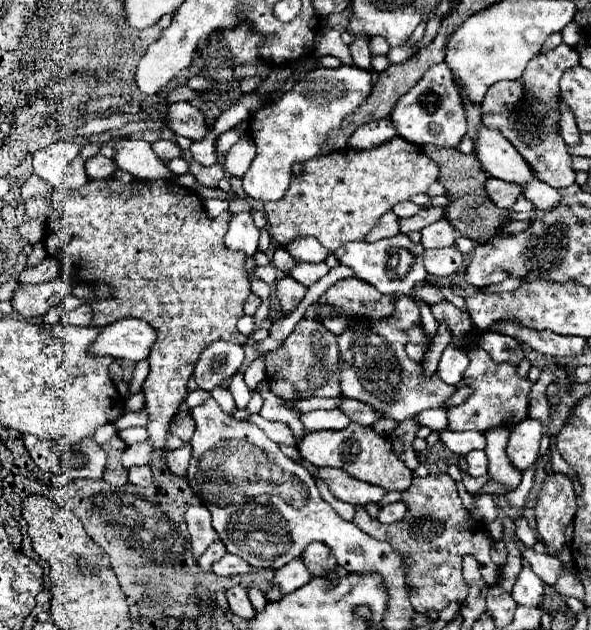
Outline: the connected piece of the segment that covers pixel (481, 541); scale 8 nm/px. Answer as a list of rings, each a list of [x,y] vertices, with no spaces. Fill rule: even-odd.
[[[449,475],[413,477],[413,483],[411,483],[409,491],[405,493],[403,501],[407,503],[407,513],[401,521],[397,521],[393,525],[379,523],[377,519],[369,517],[363,507],[357,507],[357,515],[355,515],[353,523],[363,533],[367,533],[375,539],[387,541],[389,545],[393,545],[393,549],[397,549],[397,553],[401,553],[401,557],[405,557],[405,577],[407,577],[407,585],[409,585],[409,599],[411,599],[411,605],[415,611],[419,611],[419,613],[425,613],[427,609],[441,611],[451,601],[464,601],[469,593],[469,587],[462,573],[462,559],[465,555],[473,555],[477,559],[479,571],[489,587],[498,584],[499,566],[491,561],[491,540],[488,539],[487,533],[483,529],[485,526],[473,519],[471,513],[463,507],[461,497],[457,495],[457,485]]]

